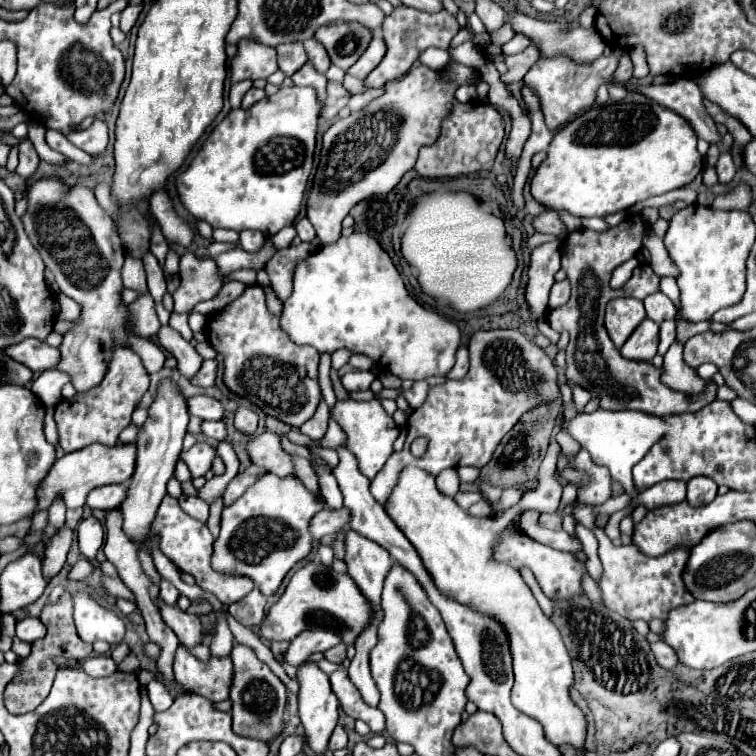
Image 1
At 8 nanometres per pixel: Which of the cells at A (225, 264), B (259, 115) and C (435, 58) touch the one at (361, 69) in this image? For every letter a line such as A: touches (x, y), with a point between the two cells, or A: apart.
A: apart
B: apart
C: apart

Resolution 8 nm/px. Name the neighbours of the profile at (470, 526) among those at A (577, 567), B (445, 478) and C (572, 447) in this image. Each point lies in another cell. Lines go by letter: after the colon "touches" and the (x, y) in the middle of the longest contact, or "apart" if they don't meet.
A: touches (499, 560)
B: touches (439, 490)
C: touches (558, 444)

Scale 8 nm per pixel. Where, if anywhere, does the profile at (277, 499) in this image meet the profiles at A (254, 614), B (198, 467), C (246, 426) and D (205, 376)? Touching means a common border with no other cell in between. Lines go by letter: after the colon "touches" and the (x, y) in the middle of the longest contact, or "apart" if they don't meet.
A: touches (260, 591)
B: apart
C: apart
D: apart

